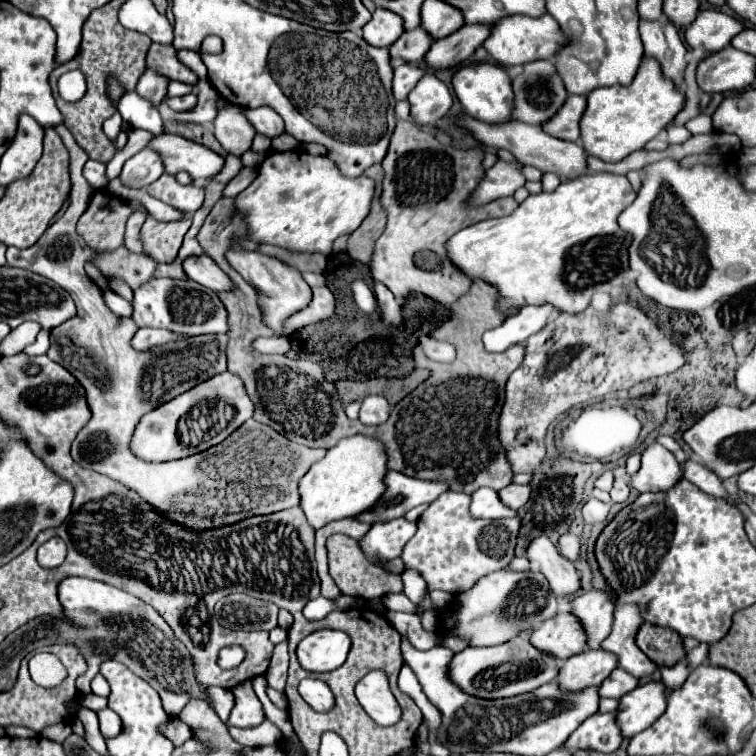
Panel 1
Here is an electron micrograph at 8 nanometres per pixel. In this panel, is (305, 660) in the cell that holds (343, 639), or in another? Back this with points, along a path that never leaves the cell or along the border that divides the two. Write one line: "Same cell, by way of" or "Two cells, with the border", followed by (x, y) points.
Same cell, by way of (332, 642), (314, 660)

